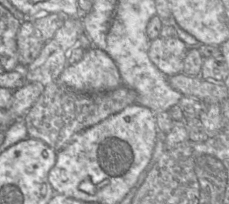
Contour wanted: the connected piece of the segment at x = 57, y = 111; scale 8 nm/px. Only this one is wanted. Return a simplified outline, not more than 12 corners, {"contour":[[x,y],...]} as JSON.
{"contour":[[55,81],[21,119],[58,152],[136,103],[124,85],[80,93]]}

